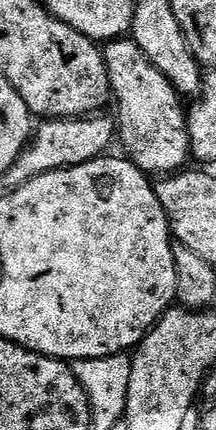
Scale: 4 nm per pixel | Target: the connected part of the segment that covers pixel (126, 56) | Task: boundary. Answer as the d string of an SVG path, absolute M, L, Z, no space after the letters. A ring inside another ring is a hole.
M131 38L110 40L104 45L103 55L109 71L109 86L112 99L117 100L121 113L115 116L119 125L119 140L125 143L124 155L133 161L135 167L153 178L180 172L190 163L189 122L186 109L181 109L182 97L173 89L173 83L153 65L147 54Z

